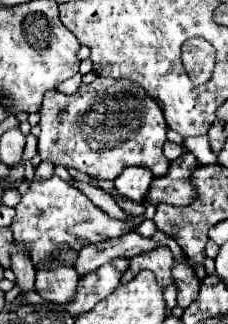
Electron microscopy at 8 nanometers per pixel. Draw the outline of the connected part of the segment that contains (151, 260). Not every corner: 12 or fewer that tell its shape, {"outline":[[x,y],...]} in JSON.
{"outline":[[162,246],[150,254],[130,258],[122,284],[140,270],[152,270],[158,284],[172,280],[172,252]]}

